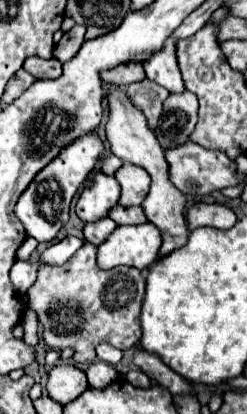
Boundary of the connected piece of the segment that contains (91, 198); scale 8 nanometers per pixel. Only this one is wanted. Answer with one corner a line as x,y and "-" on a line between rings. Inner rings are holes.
96,171
90,183
80,193
80,199
76,203
76,215
86,223
98,221
108,215
108,211
118,203
118,199
120,199
118,181
112,175

